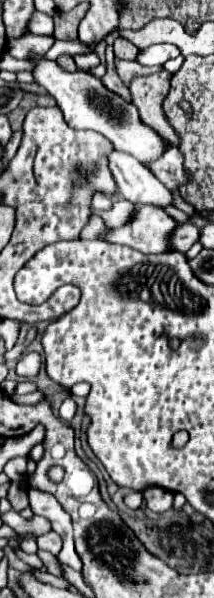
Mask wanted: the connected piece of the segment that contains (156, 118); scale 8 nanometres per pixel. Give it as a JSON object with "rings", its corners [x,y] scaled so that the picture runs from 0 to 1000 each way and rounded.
{"rings":[[[724,120],[696,127],[631,127],[612,134],[612,161],[631,177],[650,181],[650,191],[668,204],[687,204],[706,214],[724,214],[799,244],[836,244],[846,231],[799,211],[799,204],[771,194],[762,167],[790,157],[790,120]]]}

